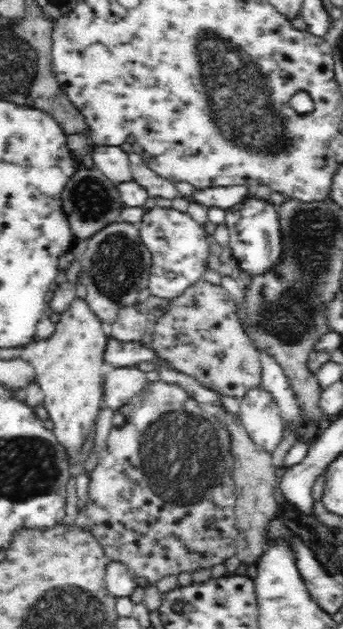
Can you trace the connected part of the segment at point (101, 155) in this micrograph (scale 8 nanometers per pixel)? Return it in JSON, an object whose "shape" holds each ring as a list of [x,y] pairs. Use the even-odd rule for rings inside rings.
{"shape":[[[94,145],[92,159],[94,166],[101,170],[113,183],[118,184],[132,179],[129,154],[121,146]]]}

